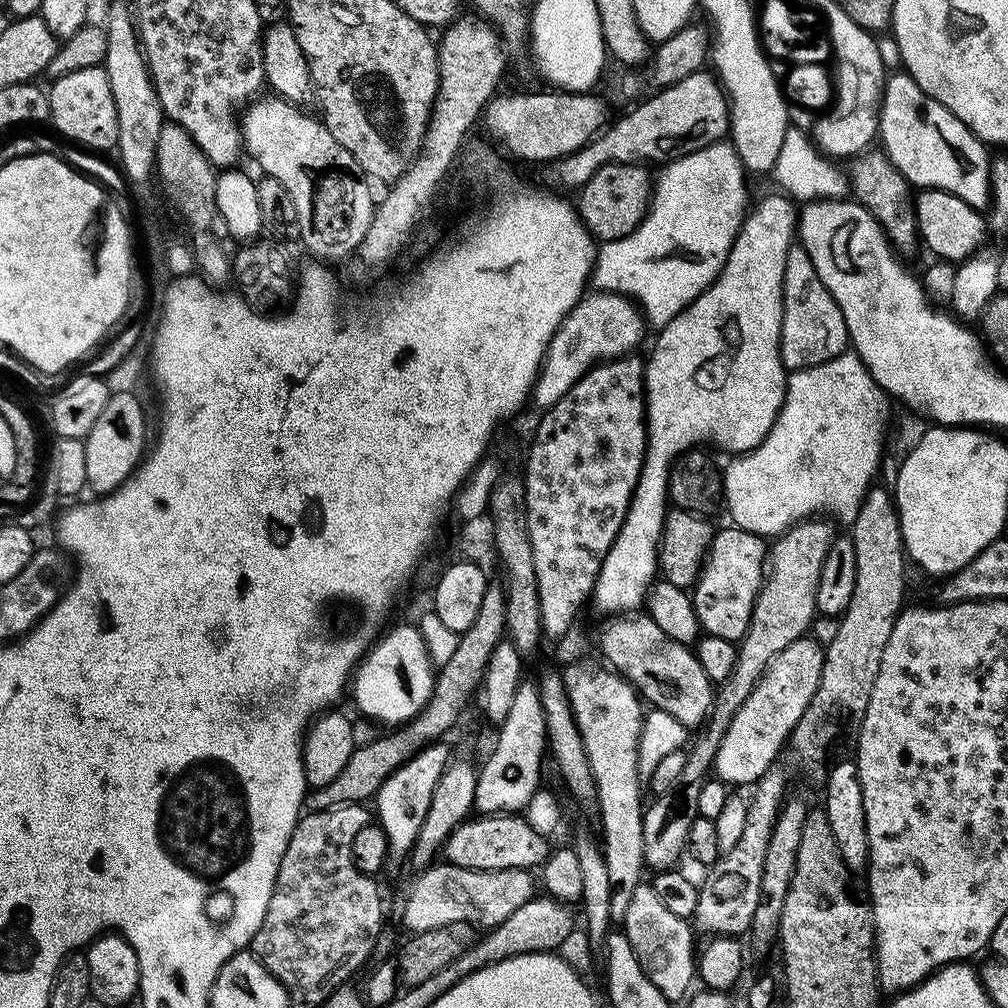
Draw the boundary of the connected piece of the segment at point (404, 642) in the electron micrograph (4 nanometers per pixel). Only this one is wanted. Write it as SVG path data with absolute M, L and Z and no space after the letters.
M419 627L396 628L367 649L354 672L350 684L350 696L356 699L361 717L372 722L381 720L388 726L399 726L408 723L413 716L420 715L429 698L432 696L434 683L434 664L429 659L420 636Z

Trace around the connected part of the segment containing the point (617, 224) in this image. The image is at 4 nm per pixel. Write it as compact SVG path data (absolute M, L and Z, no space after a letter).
M613 162L598 169L594 178L590 178L590 182L586 182L583 188L579 189L580 204L578 200L578 211L580 219L584 221L584 225L597 241L607 242L626 239L644 220L648 213L650 197L653 194L654 187L653 177L648 177L648 172L644 168L647 167L640 162L634 164Z

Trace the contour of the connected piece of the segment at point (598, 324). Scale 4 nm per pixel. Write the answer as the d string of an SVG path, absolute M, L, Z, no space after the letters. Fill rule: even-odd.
M599 290L593 294L585 295L572 307L548 343L548 353L544 355L534 389L534 404L536 400L540 410L559 402L591 368L603 361L635 353L644 340L646 317L628 296Z

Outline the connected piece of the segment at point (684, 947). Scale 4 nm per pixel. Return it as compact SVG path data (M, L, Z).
M639 886L634 890L622 925L622 931L650 982L654 982L654 986L673 1002L683 1001L689 995L688 987L698 976L698 960L694 952L692 956L692 932L688 924L685 917L670 914L670 910L662 906L662 898L654 894L652 887Z

